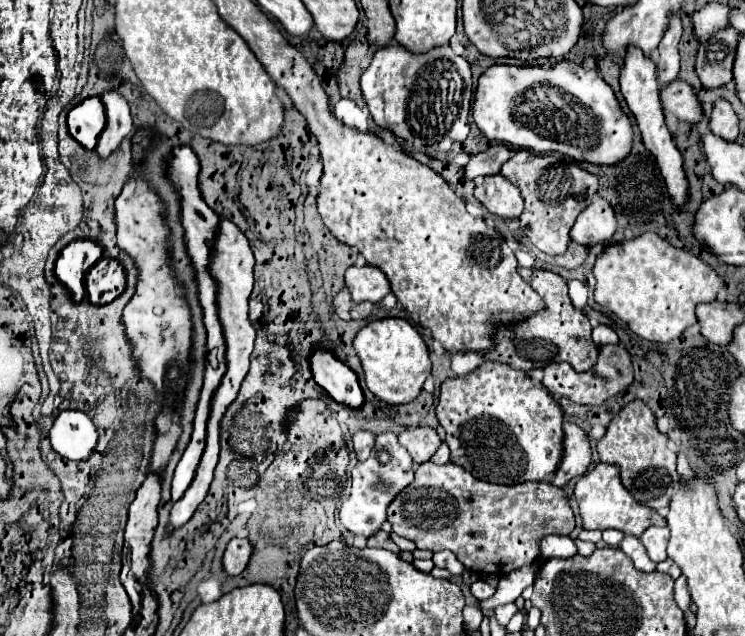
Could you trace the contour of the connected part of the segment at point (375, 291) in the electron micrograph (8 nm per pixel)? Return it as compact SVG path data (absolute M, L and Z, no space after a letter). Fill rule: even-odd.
M351 266L347 268L345 272L345 284L351 292L351 298L353 302L363 302L363 300L369 300L369 302L381 302L389 292L391 292L391 286L389 286L389 280L385 278L385 274L375 268L375 266Z

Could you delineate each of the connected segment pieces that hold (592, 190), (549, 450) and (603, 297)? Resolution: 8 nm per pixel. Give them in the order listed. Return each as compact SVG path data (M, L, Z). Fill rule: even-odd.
M513 150L511 158L503 164L501 174L519 188L525 200L525 210L519 220L533 246L553 256L567 252L575 218L597 194L597 176L581 168L579 162L563 160L557 154L537 154L533 150Z
M485 362L479 370L463 378L445 380L441 384L437 418L447 432L445 444L451 450L451 462L463 466L475 478L485 482L519 484L529 480L545 480L555 472L563 454L563 412L559 404L525 372L513 370L499 362Z
M643 234L633 240L609 244L599 256L593 266L595 274L595 302L603 306L605 310L619 316L627 326L649 342L671 342L679 338L687 326L697 324L695 306L701 302L713 302L717 298L717 292L725 288L725 282L717 276L717 272L701 262L697 256L679 250L671 246L667 240L663 240L659 234Z

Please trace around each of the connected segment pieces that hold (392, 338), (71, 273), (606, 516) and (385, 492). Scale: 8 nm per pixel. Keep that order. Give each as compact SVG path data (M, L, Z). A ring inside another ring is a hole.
M381 318L381 320L371 320L367 322L355 336L353 340L353 348L363 364L363 372L365 372L365 382L367 388L383 402L387 404L407 404L413 398L417 398L417 394L423 388L423 382L427 380L427 376L431 374L431 360L429 360L429 350L421 338L421 334L403 318Z
M77 240L65 246L55 262L55 276L63 284L75 304L85 300L85 274L101 260L103 248L91 240Z
M595 464L595 468L589 474L583 474L575 484L575 498L579 502L579 514L583 518L585 530L607 530L615 528L625 534L641 536L649 526L665 526L665 518L661 518L655 510L639 504L627 488L623 488L619 478L619 466L615 464Z
M391 432L379 434L371 456L363 464L357 466L357 472L351 474L351 494L339 510L341 524L353 534L361 534L361 536L369 538L385 522L385 518L387 518L385 510L387 510L389 502L411 480L413 480L413 460L411 460L409 452L397 442L395 434L391 434Z

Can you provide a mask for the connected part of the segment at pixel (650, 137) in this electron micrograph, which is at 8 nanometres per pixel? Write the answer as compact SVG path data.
M629 48L627 56L623 60L623 68L621 68L621 92L623 98L629 106L629 110L635 114L643 142L647 146L647 150L657 158L659 170L667 182L669 194L673 198L675 204L683 204L689 198L687 192L687 180L683 174L683 158L679 154L679 150L673 144L673 138L665 126L665 116L661 110L661 102L659 102L659 86L655 80L655 64L651 62L651 58L647 58L639 48Z

